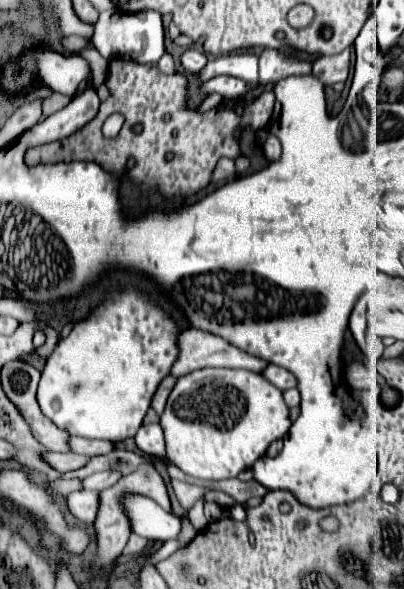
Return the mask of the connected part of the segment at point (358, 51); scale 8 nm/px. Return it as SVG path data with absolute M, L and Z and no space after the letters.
M373 18L367 20L367 24L363 26L361 34L355 40L355 56L357 56L357 60L379 60L379 56L381 56Z

